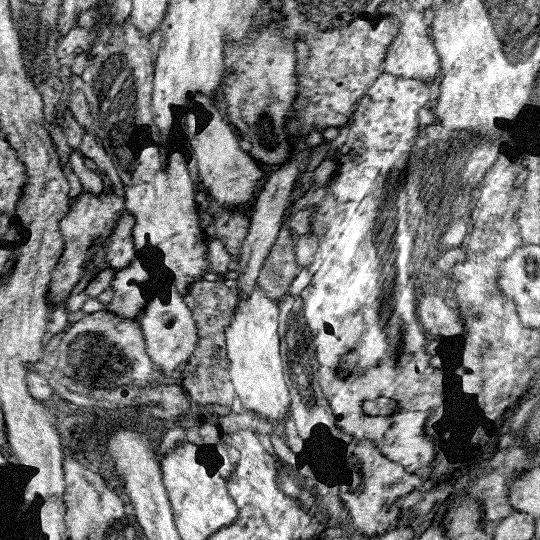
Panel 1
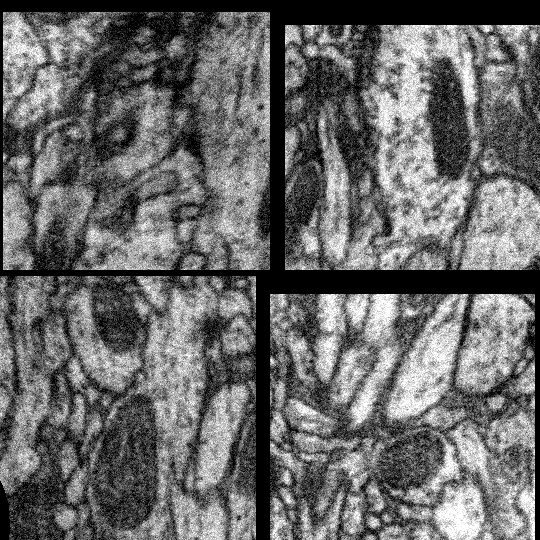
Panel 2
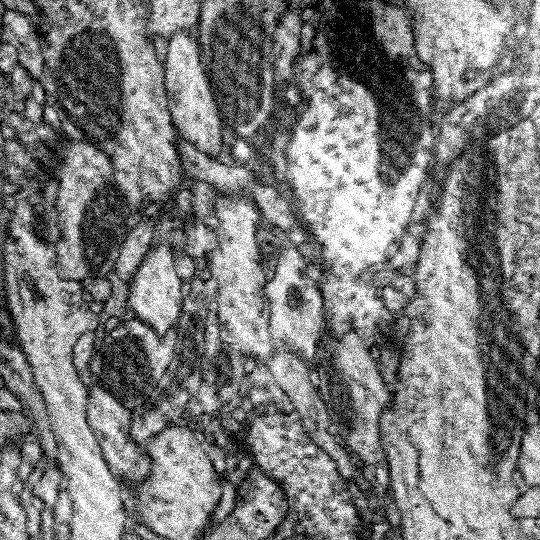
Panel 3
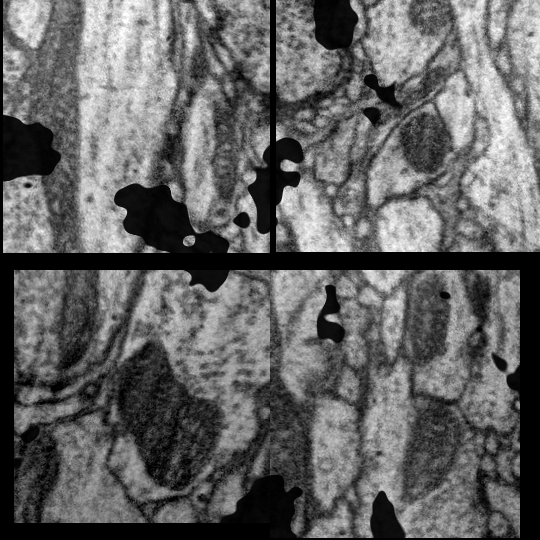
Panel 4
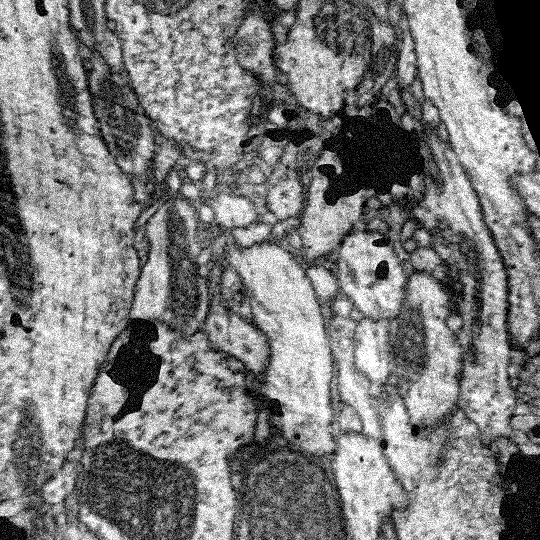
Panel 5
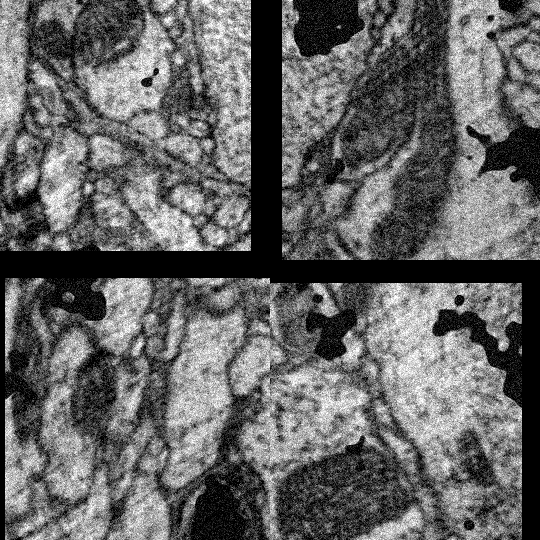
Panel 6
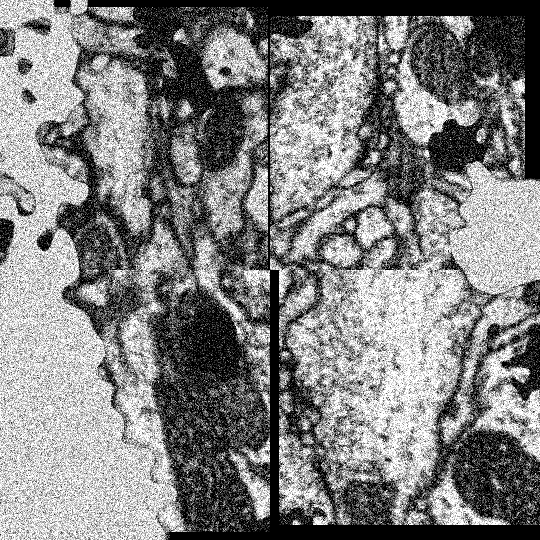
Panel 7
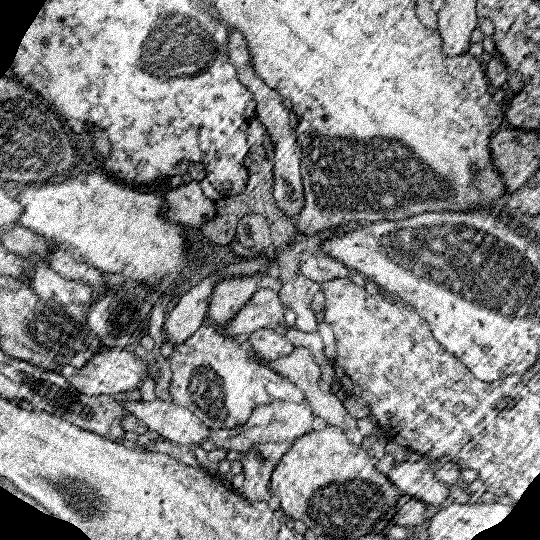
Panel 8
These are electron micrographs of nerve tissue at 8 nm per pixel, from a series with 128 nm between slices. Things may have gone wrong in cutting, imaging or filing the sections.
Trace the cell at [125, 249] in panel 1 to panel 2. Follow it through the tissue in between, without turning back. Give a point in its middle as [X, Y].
[141, 309]

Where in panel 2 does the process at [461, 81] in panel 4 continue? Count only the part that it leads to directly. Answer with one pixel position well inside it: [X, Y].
[424, 375]

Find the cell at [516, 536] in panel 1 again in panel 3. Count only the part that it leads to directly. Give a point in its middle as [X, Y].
[537, 502]

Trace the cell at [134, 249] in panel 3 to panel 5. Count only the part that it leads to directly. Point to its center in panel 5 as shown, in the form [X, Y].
[372, 345]

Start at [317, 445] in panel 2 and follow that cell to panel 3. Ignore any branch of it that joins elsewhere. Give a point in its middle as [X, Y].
[2, 399]

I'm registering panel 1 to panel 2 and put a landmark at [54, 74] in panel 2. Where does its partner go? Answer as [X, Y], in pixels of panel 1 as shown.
[288, 499]

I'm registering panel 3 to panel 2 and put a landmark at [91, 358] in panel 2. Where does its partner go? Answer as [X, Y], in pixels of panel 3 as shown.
[73, 206]

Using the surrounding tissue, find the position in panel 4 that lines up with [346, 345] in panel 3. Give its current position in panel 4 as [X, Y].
[202, 143]

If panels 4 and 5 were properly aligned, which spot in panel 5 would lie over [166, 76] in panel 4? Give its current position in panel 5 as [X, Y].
[102, 150]

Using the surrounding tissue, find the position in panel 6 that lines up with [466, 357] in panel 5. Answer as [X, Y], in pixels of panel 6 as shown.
[37, 385]

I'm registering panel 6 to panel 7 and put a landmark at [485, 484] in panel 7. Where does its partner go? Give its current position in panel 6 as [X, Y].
[360, 506]

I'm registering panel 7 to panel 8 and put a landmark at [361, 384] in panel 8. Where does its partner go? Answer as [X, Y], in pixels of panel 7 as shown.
[363, 135]

